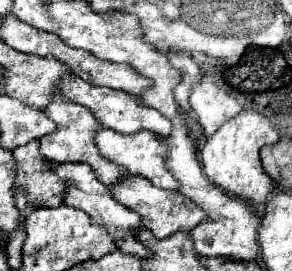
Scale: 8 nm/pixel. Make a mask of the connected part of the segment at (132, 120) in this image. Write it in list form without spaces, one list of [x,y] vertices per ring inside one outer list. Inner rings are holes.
[[[66,75],[66,79],[62,79],[62,83],[60,83],[60,89],[62,89],[64,97],[68,97],[72,103],[88,107],[102,121],[104,127],[108,127],[108,129],[112,129],[116,133],[132,135],[132,133],[138,133],[138,131],[152,131],[156,135],[168,137],[170,131],[172,131],[172,123],[170,123],[168,117],[164,117],[162,113],[158,113],[152,107],[140,105],[138,99],[132,97],[130,93],[126,93],[126,91],[116,91],[116,89],[108,89],[108,87],[88,85],[76,75]]]

